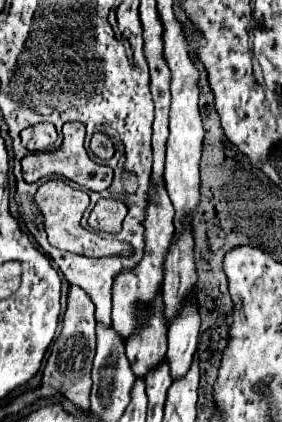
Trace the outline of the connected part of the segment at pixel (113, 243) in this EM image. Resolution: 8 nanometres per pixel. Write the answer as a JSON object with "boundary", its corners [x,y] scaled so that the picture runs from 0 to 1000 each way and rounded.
{"boundary":[[[174,427],[145,436],[145,445],[124,455],[124,483],[138,502],[160,517],[160,550],[174,559],[181,583],[216,583],[216,592],[245,592],[309,611],[365,611],[365,607],[465,607],[472,583],[422,569],[365,569],[337,550],[309,550],[280,536],[280,521],[294,512],[294,498],[316,488],[316,460],[252,445],[223,427]]]}

